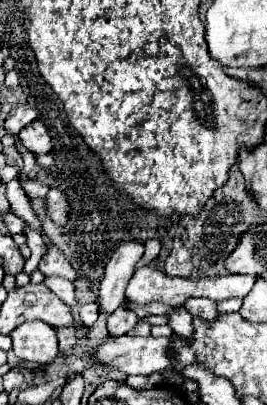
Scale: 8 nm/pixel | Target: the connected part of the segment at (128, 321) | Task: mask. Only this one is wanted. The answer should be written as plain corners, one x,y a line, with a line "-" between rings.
124,306
116,308
116,312
112,312
108,316
108,332
110,332
110,336
128,334
136,324
138,324
138,316
132,310
124,308

